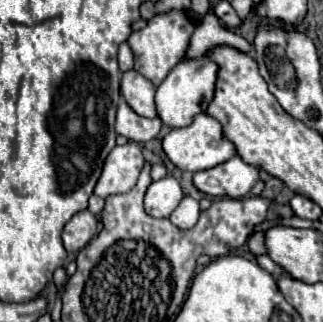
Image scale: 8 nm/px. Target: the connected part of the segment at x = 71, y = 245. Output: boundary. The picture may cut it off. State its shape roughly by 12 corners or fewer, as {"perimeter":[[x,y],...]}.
{"perimeter":[[76,213],[62,231],[68,253],[80,251],[96,233],[96,217]]}

